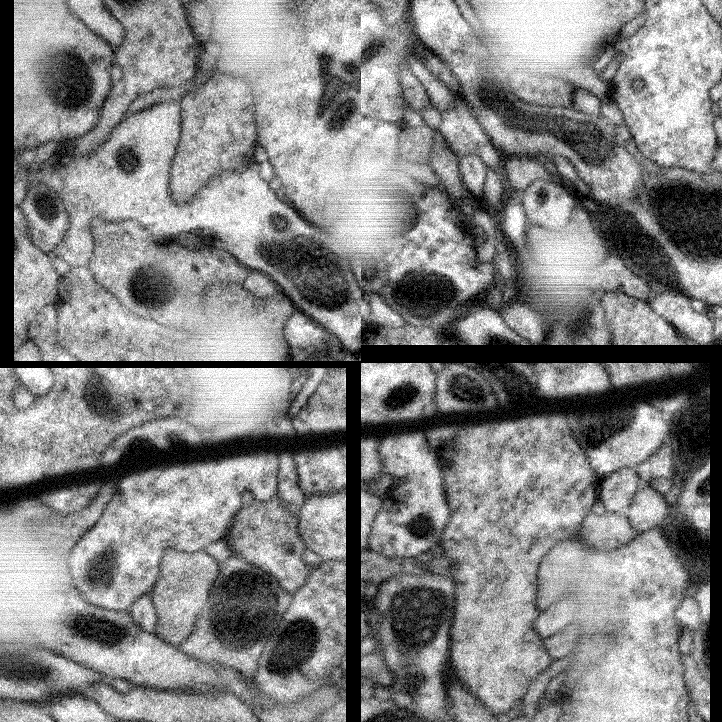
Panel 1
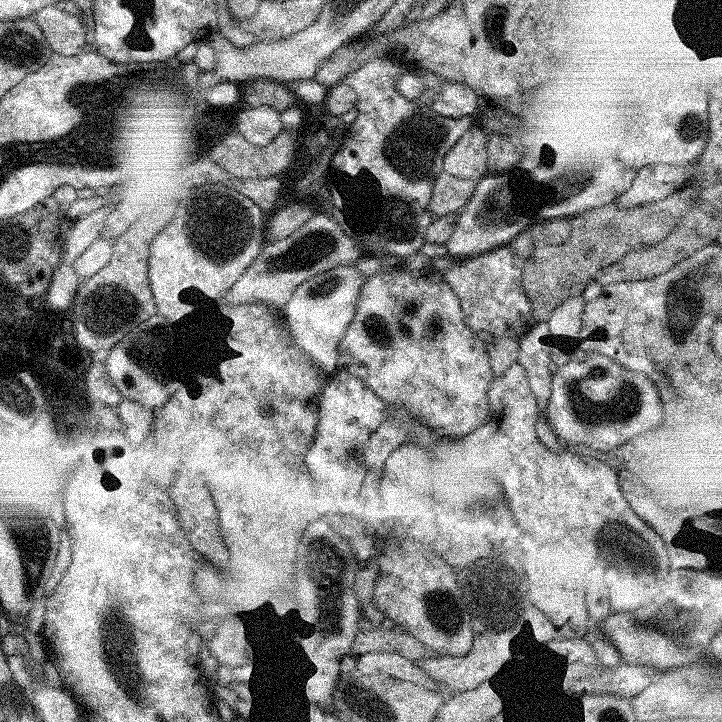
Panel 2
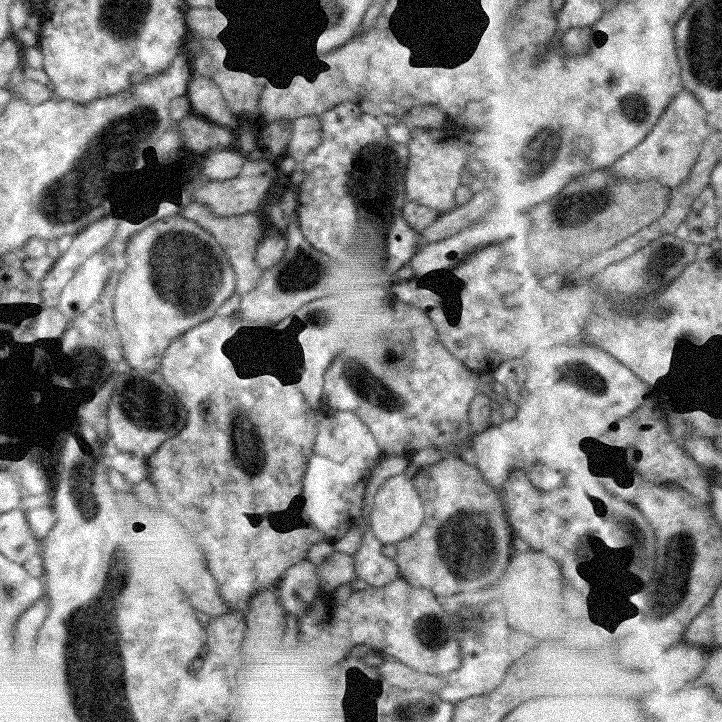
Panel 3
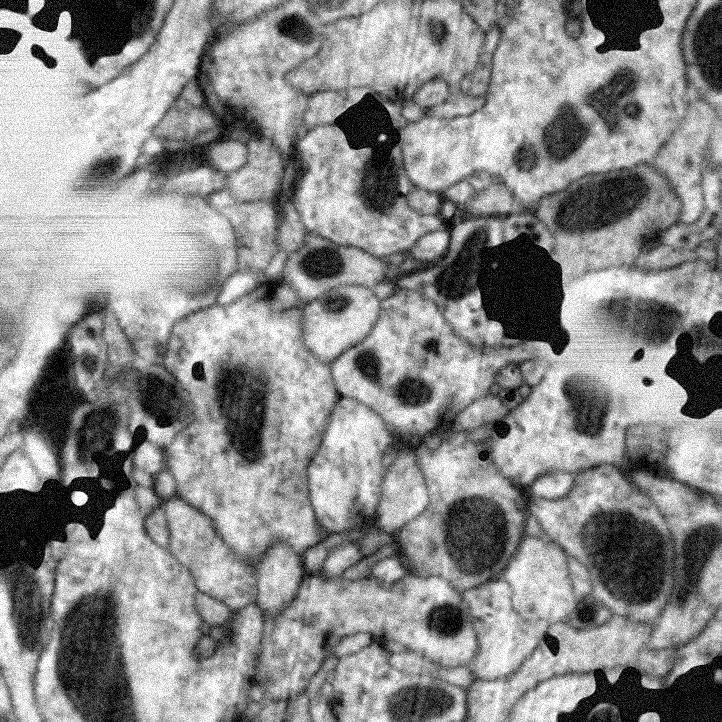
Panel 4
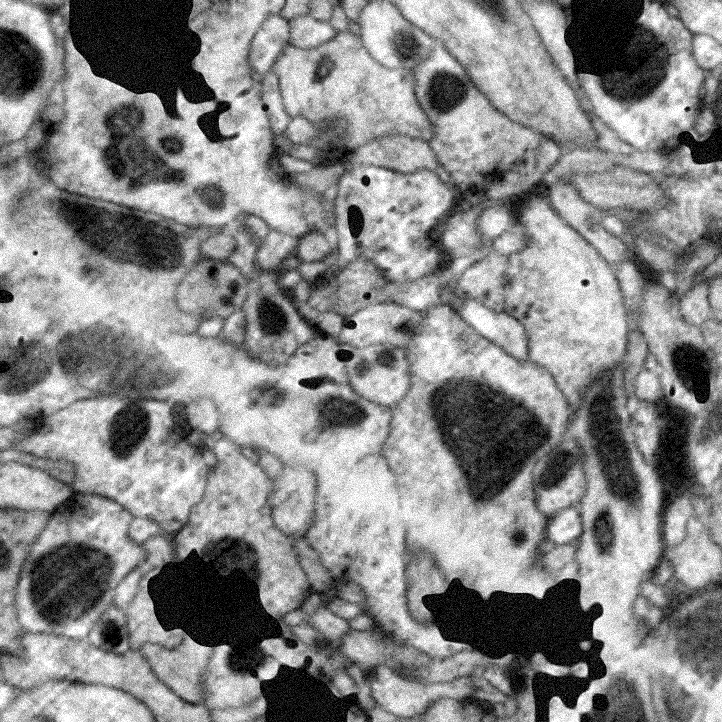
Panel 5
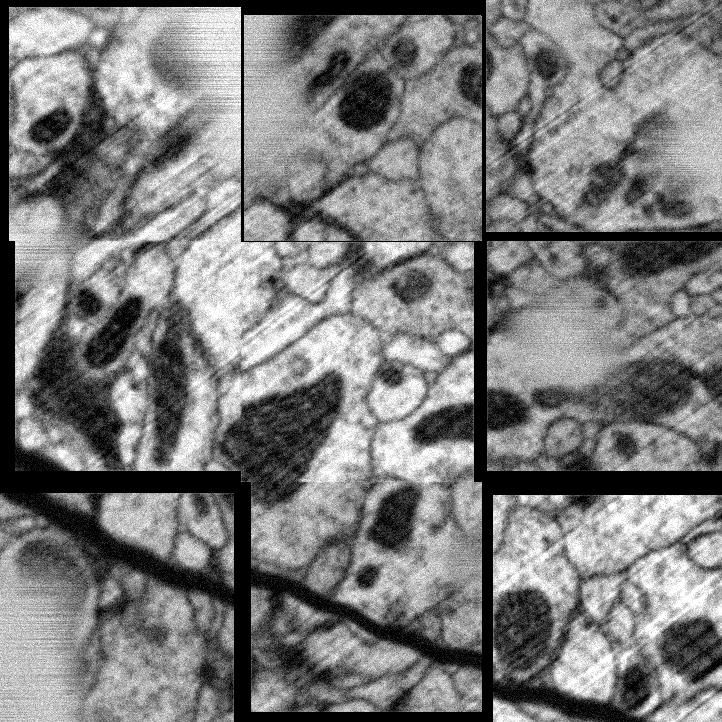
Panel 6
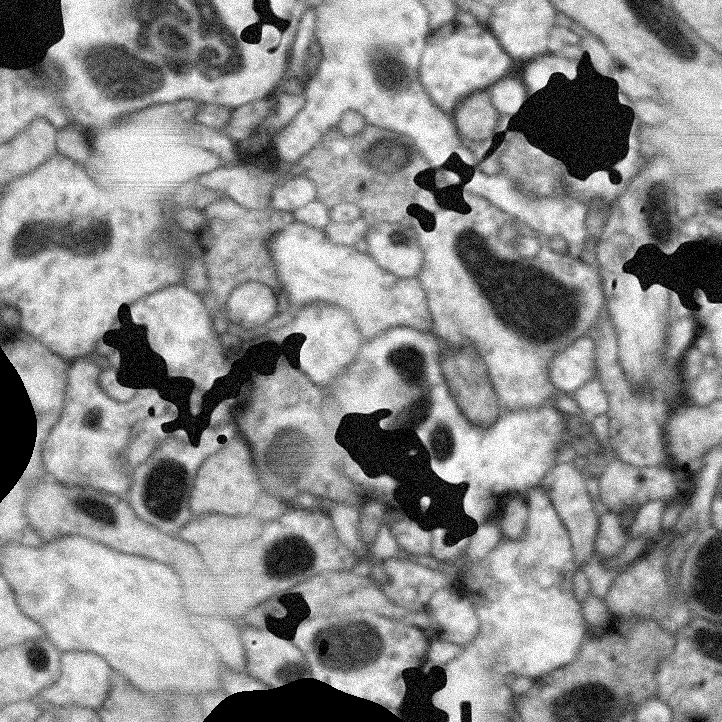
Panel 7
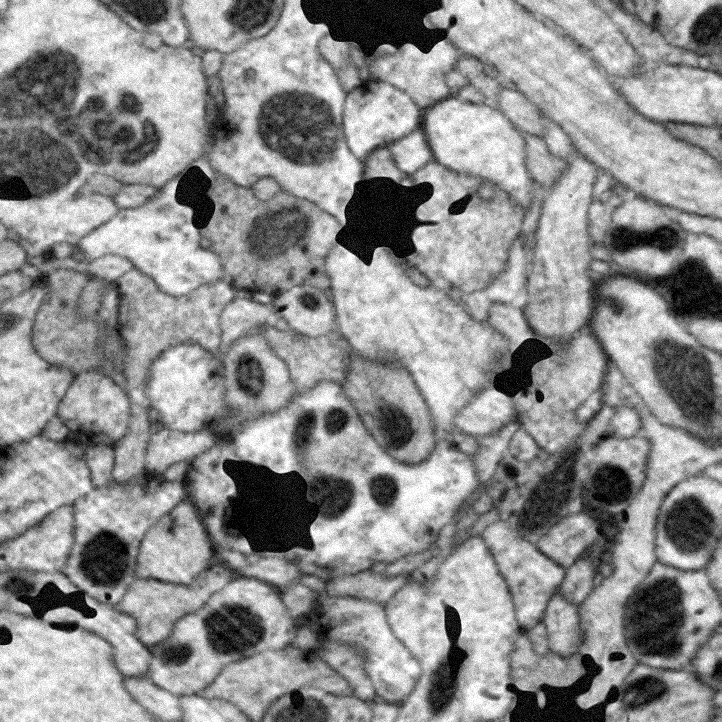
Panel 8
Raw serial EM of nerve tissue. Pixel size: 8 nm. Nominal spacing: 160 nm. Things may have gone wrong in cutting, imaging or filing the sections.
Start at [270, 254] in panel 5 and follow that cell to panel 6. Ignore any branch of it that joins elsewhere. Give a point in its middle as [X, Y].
[534, 279]

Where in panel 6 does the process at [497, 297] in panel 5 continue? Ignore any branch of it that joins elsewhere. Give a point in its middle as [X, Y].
[305, 280]

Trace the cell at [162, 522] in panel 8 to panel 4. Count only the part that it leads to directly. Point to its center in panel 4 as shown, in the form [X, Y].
[541, 587]

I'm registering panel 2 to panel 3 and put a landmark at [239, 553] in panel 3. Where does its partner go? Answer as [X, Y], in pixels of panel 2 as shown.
[273, 512]

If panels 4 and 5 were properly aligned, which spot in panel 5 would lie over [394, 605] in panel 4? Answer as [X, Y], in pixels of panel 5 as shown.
[315, 647]

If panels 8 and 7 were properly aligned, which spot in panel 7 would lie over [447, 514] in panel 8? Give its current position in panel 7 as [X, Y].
[506, 456]

